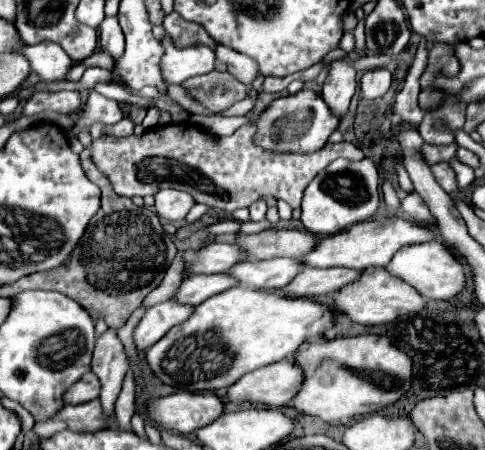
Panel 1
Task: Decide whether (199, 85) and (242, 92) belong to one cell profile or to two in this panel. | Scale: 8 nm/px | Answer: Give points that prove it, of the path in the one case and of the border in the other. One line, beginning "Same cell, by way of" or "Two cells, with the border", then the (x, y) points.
Same cell, by way of (221, 80)

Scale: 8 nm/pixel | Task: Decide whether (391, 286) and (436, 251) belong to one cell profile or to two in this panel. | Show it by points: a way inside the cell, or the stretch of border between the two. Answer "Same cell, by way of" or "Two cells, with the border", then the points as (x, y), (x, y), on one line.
Two cells, with the border (385, 267), (385, 269), (390, 274), (393, 274), (394, 276), (401, 278), (410, 286), (416, 288), (416, 290), (418, 290), (418, 292), (426, 300)

